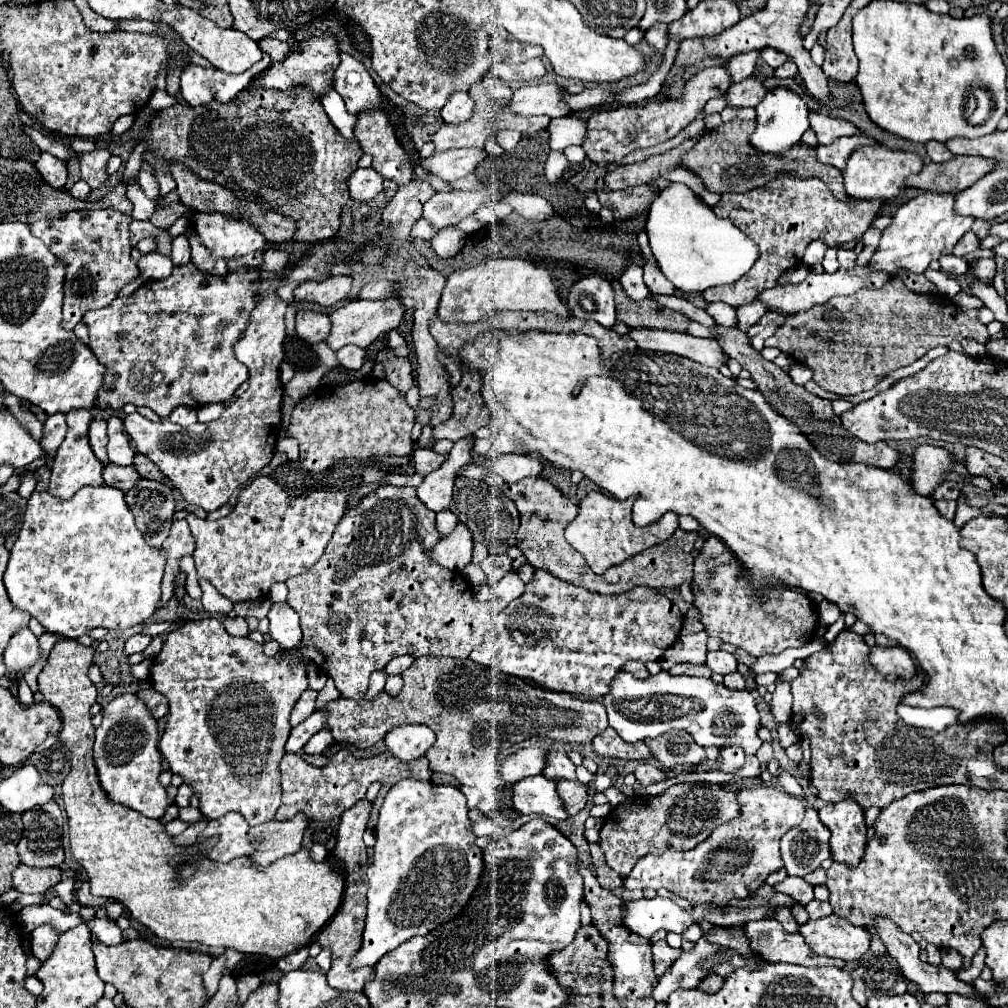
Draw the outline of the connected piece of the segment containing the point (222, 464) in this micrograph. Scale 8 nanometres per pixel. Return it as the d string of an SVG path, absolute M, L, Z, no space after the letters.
M267 275L259 283L257 303L251 311L247 329L233 345L235 357L249 369L249 389L227 405L219 419L181 427L171 421L153 423L139 413L123 417L125 433L131 437L135 449L147 455L161 469L161 473L173 481L187 503L203 507L207 513L225 505L235 489L255 477L255 473L265 467L275 453L283 397L283 383L279 381L285 341L283 317L287 311L287 303L283 303L277 289L283 283L285 279L279 275Z

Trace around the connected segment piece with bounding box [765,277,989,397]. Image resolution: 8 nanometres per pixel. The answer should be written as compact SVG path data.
M895 277L879 291L863 289L851 297L833 297L825 305L817 305L809 311L793 313L785 319L785 323L775 331L773 337L765 341L765 347L777 347L783 353L791 355L795 361L805 363L813 369L813 379L825 389L833 391L841 397L855 395L867 389L873 389L875 383L891 373L897 367L909 365L915 359L923 357L929 349L939 345L949 345L951 341L963 341L963 339L975 339L985 343L989 339L989 333L983 323L977 319L977 311L959 311L953 301L943 297L929 297L921 293L913 293L905 287L905 283Z

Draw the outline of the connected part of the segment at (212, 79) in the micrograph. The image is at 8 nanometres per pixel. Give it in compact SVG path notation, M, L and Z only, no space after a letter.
M263 52L259 63L255 63L247 73L227 75L219 69L203 69L199 65L191 65L181 73L181 95L191 107L207 105L211 101L227 103L239 91L243 91L249 81L269 67L269 53Z

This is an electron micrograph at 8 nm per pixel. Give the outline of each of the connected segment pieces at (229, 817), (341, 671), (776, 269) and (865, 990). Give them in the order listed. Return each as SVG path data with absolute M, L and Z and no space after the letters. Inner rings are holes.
M227 813L215 821L209 821L207 835L219 835L219 843L211 849L211 853L205 853L205 857L227 863L229 859L251 855L255 841L249 841L247 833L249 825L239 813Z
M381 485L345 513L325 555L307 573L285 581L289 587L287 603L301 617L303 641L299 649L307 659L333 677L341 697L363 699L369 673L383 669L393 657L411 653L415 657L435 655L465 659L471 649L483 641L483 635L491 627L493 613L487 603L475 601L463 575L439 567L429 555L425 555L437 539L439 531L435 529L435 513L419 501L413 487ZM405 513L411 513L411 531L405 531L403 525L407 523L401 523Z
M781 175L769 185L753 189L749 193L723 193L719 205L713 207L715 215L729 219L757 243L759 261L755 261L755 265L739 281L735 281L735 285L719 285L705 289L705 301L723 301L731 307L751 303L757 297L757 293L775 287L777 279L785 271L801 263L805 247L813 239L823 239L829 247L835 247L851 239L859 239L869 229L869 223L877 215L881 201L851 201L851 207L837 201L821 179L813 177L801 181L789 175Z
M879 953L875 959L855 967L851 971L853 999L865 1007L869 997L903 995L907 991L907 979L899 973L899 963L889 953Z

